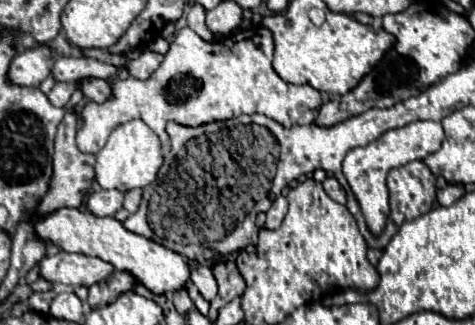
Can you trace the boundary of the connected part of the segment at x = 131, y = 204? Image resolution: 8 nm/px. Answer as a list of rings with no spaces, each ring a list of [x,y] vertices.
[[[138,188],[136,190],[130,190],[130,192],[124,194],[124,208],[132,214],[132,212],[138,210],[140,200],[142,200],[142,190],[138,190]]]

